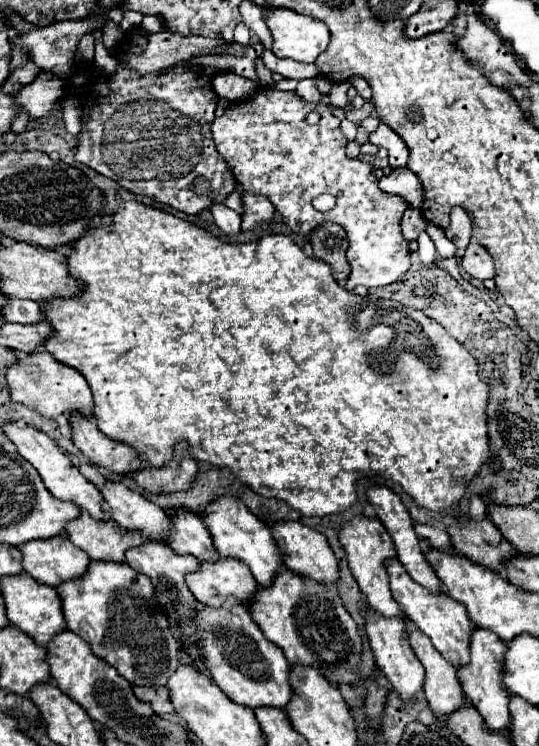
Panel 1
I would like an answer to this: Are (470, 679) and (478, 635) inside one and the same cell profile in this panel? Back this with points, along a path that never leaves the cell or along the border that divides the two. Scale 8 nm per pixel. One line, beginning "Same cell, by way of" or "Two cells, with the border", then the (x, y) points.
Same cell, by way of (477, 659)

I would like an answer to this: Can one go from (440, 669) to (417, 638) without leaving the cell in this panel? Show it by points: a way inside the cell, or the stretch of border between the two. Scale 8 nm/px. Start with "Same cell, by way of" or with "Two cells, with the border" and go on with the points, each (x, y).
Same cell, by way of (429, 653)

